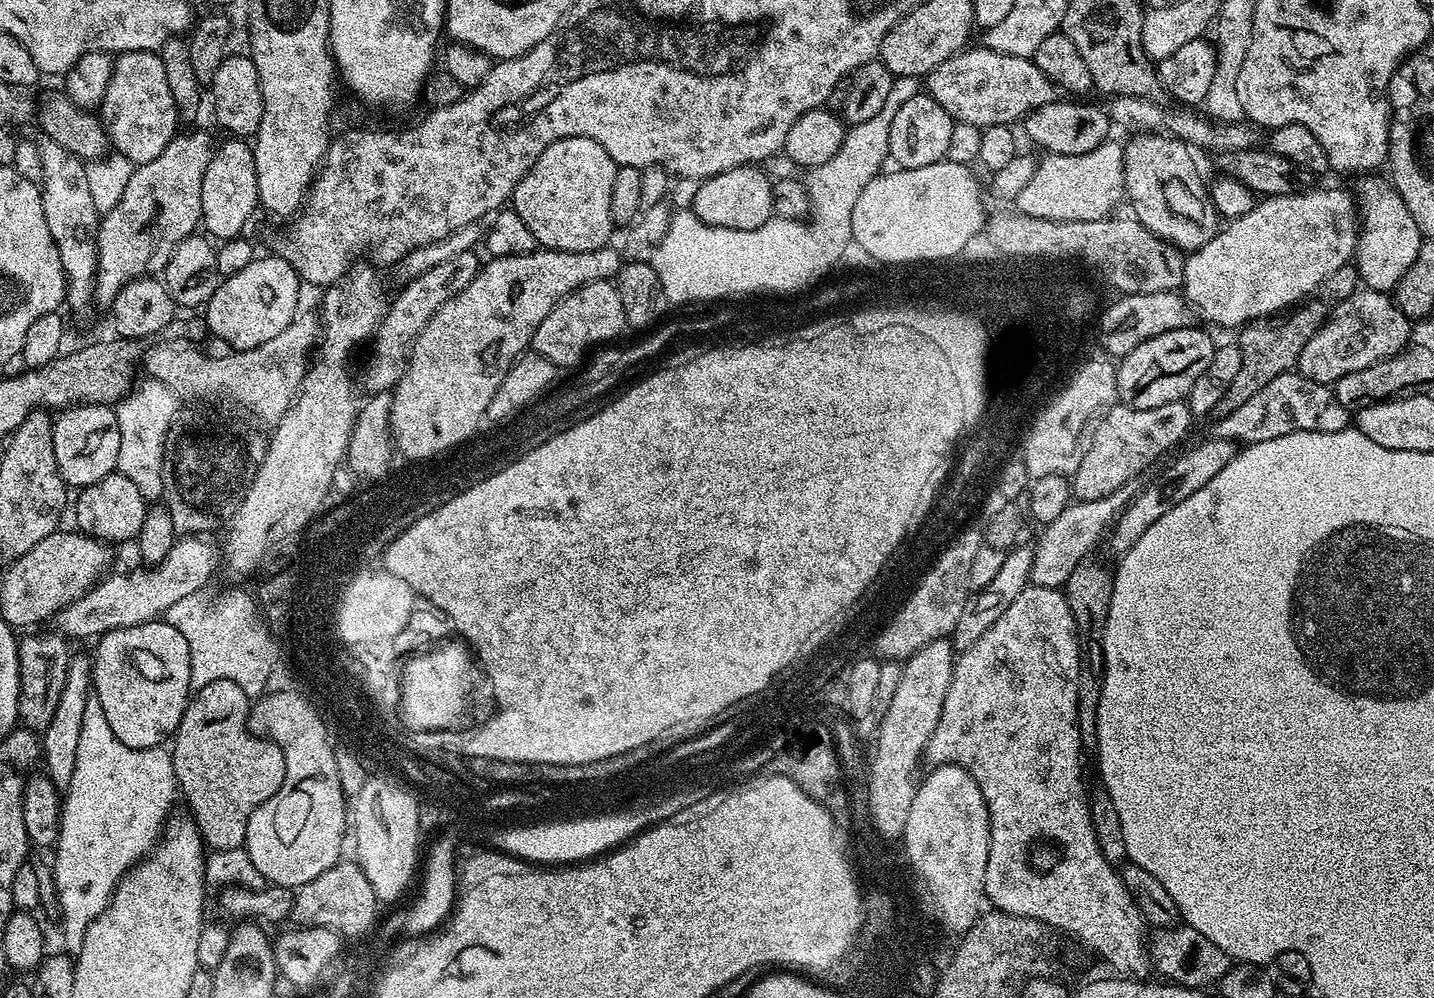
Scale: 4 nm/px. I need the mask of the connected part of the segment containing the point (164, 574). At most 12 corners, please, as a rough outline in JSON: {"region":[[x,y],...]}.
{"region":[[177,539],[159,566],[105,575],[61,608],[65,637],[99,638],[163,617],[222,552]]}

